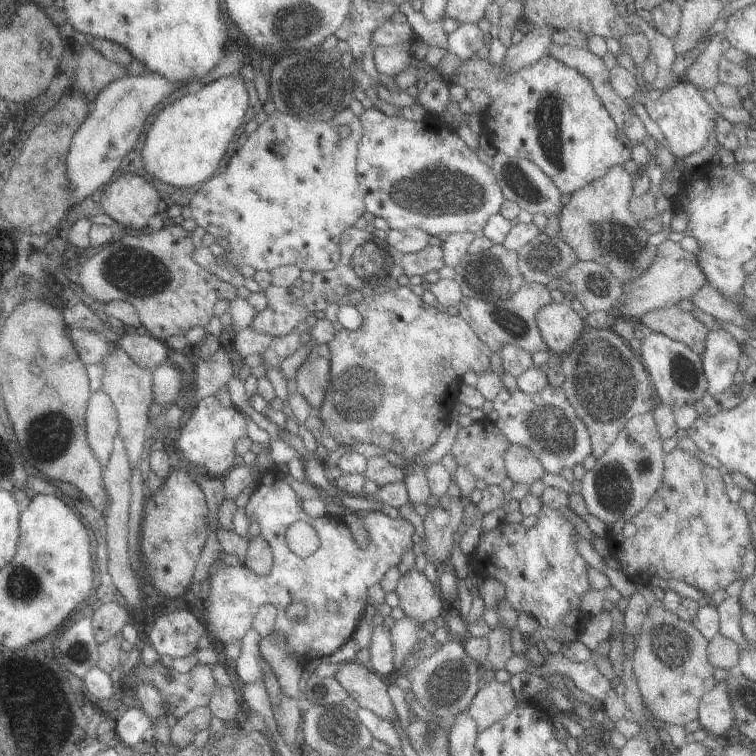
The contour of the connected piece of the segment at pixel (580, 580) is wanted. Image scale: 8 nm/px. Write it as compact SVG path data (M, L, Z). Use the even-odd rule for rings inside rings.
M541 507L537 512L536 523L531 528L525 528L521 523L499 524L499 552L491 558L491 572L489 576L503 584L504 599L509 606L519 614L531 614L537 620L539 626L545 628L562 628L561 620L569 610L578 608L580 596L586 593L590 588L587 583L586 570L588 569L585 561L577 554L575 550L575 528L563 516L560 510Z

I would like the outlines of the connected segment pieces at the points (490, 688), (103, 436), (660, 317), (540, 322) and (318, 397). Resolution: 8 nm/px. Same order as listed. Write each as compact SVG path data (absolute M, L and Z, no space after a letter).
M491 680L480 684L465 713L476 724L477 732L481 732L509 714L517 704L509 684Z
M103 392L91 394L85 410L85 436L101 468L106 465L117 431L116 412L109 397Z
M677 304L664 309L653 309L636 321L643 330L661 333L667 338L687 345L701 356L708 328L690 311L683 311Z
M552 300L542 306L534 319L548 352L556 355L571 350L585 326L579 318L576 304L564 301Z
M327 343L313 345L294 376L296 392L307 401L313 413L322 405L325 391L328 389L329 363Z

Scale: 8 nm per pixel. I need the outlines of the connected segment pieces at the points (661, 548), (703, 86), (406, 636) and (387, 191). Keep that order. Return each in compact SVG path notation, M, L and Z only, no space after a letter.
M675 448L664 454L663 464L662 479L657 490L647 504L627 520L635 526L635 534L631 537L621 535L625 520L609 525L610 531L604 537L608 555L615 558L628 580L639 588L649 586L648 580L652 577L665 580L673 578L683 580L705 596L710 596L715 590L725 589L730 582L740 578L742 558L749 546L752 546L748 525L750 515L737 502L729 501L726 495L727 485L723 483L722 474L714 463L702 463L684 450Z
M722 33L712 34L699 56L685 70L685 79L699 92L712 89L717 83L717 63L724 53Z
M403 617L394 621L390 626L390 639L393 647L392 665L394 670L398 670L405 662L405 658L411 652L411 648L419 641L417 630L421 626L409 617Z
M375 106L359 114L362 132L357 145L355 174L359 188L365 190L363 204L373 216L383 218L389 229L421 229L428 235L451 234L481 230L504 201L491 167L477 159L449 124L430 116L420 121L387 116Z

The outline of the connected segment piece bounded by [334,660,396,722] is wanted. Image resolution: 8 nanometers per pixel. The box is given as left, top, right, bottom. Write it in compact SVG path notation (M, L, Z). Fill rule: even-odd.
M352 660L345 661L334 677L361 709L370 710L389 722L395 719L396 714L383 680L367 666Z

